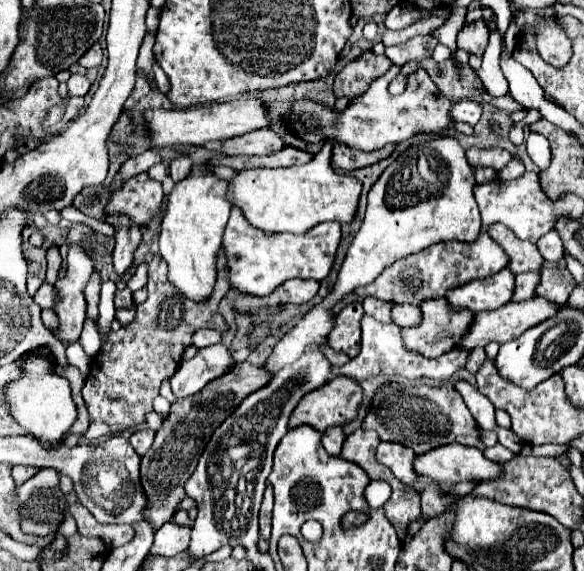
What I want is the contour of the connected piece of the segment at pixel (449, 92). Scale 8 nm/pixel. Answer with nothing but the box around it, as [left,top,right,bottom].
[388,58,523,112]

